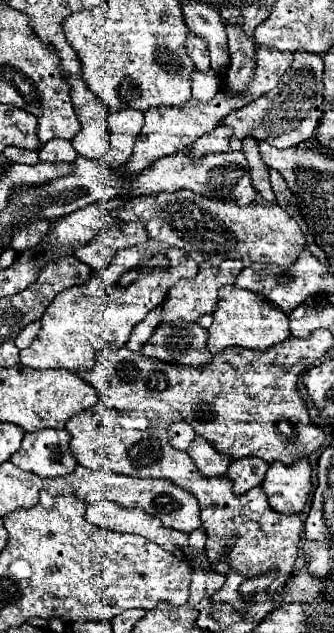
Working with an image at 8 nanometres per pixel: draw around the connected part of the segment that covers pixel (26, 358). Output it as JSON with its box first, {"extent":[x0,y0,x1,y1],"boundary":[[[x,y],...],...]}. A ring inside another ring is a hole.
{"extent":[20,241,198,371],"boundary":[[[146,241],[140,245],[120,249],[104,273],[94,275],[86,285],[70,287],[56,295],[56,299],[48,305],[46,313],[40,319],[42,327],[38,337],[32,341],[30,347],[20,351],[20,363],[32,369],[68,369],[68,371],[90,369],[94,365],[94,355],[98,349],[124,347],[136,323],[140,323],[152,309],[156,309],[164,301],[170,287],[178,279],[192,279],[196,273],[198,273],[198,263],[178,247],[168,247],[166,243]]]}

